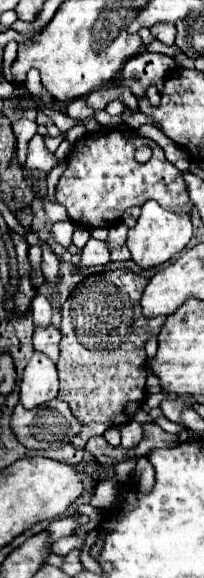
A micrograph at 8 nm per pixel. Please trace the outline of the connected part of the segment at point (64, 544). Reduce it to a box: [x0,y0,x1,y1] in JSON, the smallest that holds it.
[51,535,83,557]

